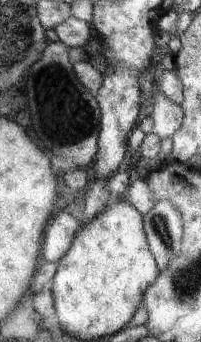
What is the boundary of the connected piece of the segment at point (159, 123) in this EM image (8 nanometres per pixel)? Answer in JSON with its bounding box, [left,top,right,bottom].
[148,92,182,139]

